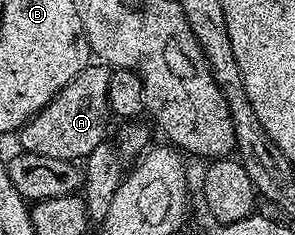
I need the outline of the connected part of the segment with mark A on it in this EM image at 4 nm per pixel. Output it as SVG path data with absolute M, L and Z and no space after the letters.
M90 63L78 75L74 77L59 92L59 94L38 112L18 131L16 139L19 139L19 148L23 152L44 155L50 159L62 159L63 161L82 161L88 157L95 147L100 146L108 137L108 125L112 120L112 112L109 107L109 85L111 70L102 63Z

